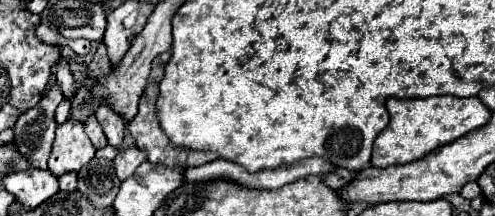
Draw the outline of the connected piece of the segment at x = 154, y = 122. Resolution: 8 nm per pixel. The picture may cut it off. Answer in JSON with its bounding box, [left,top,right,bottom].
[129,83,219,167]

